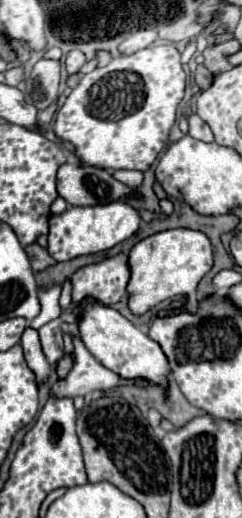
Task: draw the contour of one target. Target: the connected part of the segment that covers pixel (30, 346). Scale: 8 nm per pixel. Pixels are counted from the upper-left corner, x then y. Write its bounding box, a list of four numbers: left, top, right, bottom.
[21,327,51,385]

